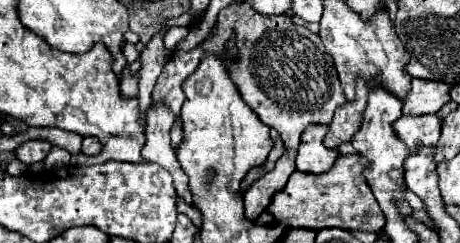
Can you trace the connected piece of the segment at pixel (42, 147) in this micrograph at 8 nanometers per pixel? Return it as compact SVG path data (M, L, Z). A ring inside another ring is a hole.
M34 139L34 141L26 141L26 143L22 143L22 145L16 149L16 157L18 157L22 163L32 165L32 163L44 161L50 149L52 149L52 143Z

